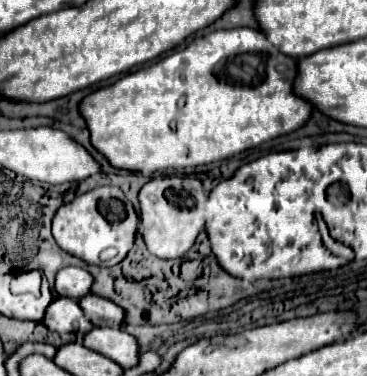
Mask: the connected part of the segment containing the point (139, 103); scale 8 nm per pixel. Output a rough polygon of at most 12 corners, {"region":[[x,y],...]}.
{"region":[[246,27],[80,101],[112,167],[208,165],[314,109]]}

